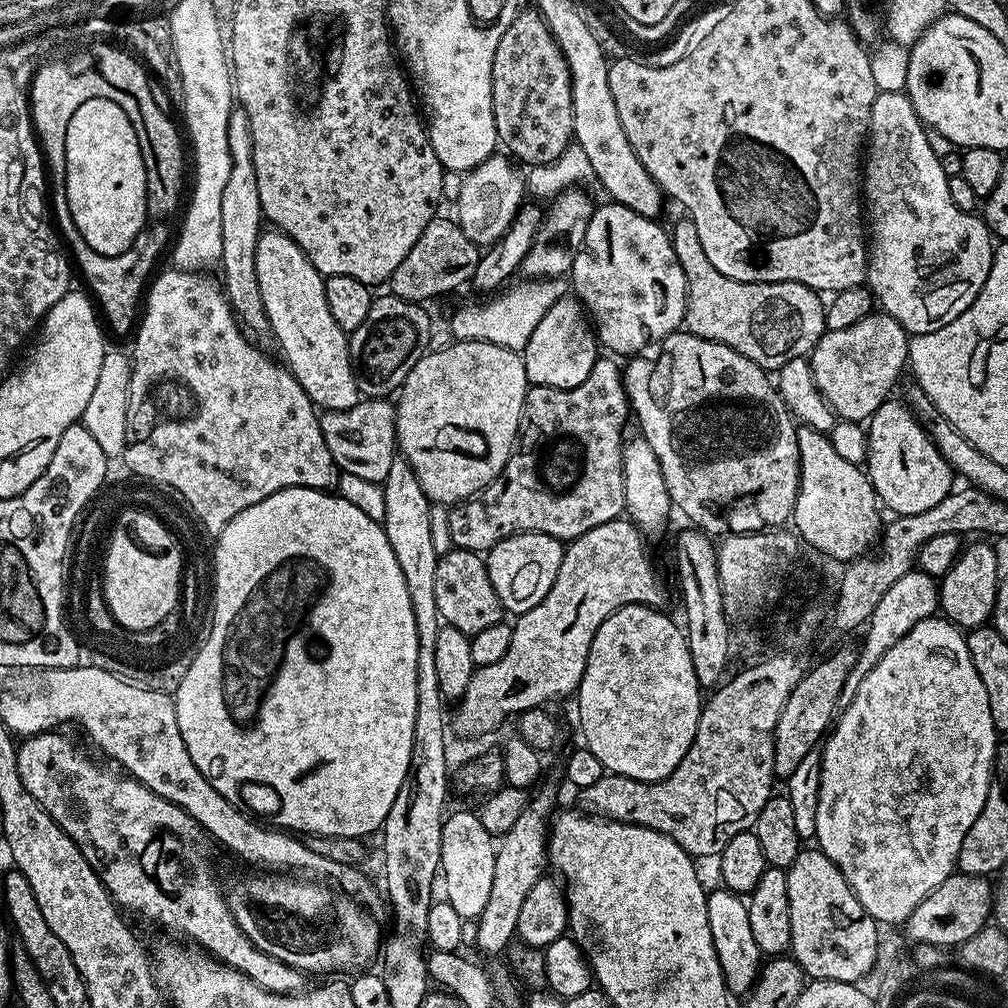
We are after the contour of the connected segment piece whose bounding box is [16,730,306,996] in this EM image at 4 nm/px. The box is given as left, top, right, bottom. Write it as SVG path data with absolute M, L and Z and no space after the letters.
M60 730L39 732L36 736L21 739L16 749L18 775L26 785L26 790L30 790L34 798L38 798L42 810L46 810L46 814L50 814L50 818L54 818L54 822L58 822L60 829L78 846L78 850L99 874L104 889L112 895L117 905L124 910L129 908L142 919L173 932L176 935L173 937L191 942L197 949L221 960L226 966L238 970L248 980L253 980L258 986L274 994L293 996L295 992L305 991L305 973L258 950L258 946L254 946L254 942L250 942L250 938L242 934L238 922L234 922L225 889L222 884L220 888L216 868L212 865L214 844L204 827L186 810L154 794L144 784L139 784L137 780L124 774L116 777L102 765L88 760L87 754L62 733Z

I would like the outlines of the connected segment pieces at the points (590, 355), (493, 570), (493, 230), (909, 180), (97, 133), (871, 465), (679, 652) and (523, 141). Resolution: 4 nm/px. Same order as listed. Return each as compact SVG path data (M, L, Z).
M574 296L560 297L558 302L550 306L542 316L542 321L534 328L527 346L521 351L523 368L526 370L529 385L550 389L576 389L582 382L586 382L587 375L594 368L594 362L600 358L598 350L600 351L600 346L583 304Z
M519 532L495 544L486 554L486 563L490 586L494 586L494 594L498 594L501 609L511 614L534 610L534 606L546 598L550 586L554 586L564 550L565 545L561 540L541 532Z
M496 152L461 177L462 182L458 188L458 200L456 202L456 220L463 233L481 248L491 247L500 240L502 234L516 220L517 214L525 203L524 194L528 190L528 186L523 173L519 173L513 165L515 166L515 163L507 155Z
M877 91L874 98L874 106L870 110L866 155L862 160L862 204L866 209L866 228L870 233L870 239L866 244L868 249L868 279L866 284L867 287L872 287L872 292L876 295L877 302L880 303L877 305L887 312L889 316L893 316L904 327L905 332L912 336L921 336L922 334L930 334L934 330L942 330L942 326L954 322L954 318L958 318L958 314L962 314L962 310L966 310L972 305L974 298L978 298L982 286L986 286L986 274L990 274L992 253L994 251L994 236L979 215L958 210L958 206L954 206L954 202L950 202L949 177L942 170L940 156L938 152L932 149L932 144L928 141L929 133L918 118L907 91L899 91Z
M106 98L82 102L66 126L66 202L78 234L103 256L125 252L146 227L146 166L126 110Z
M890 398L866 422L868 434L868 458L866 461L866 471L868 480L872 483L872 489L876 492L876 499L885 509L889 508L889 513L905 516L906 514L922 514L922 510L930 510L930 506L938 506L942 498L946 498L948 493L953 491L954 473L946 458L934 446L934 442L928 437L916 420L916 415L909 410L907 403L896 401Z
M646 604L622 606L617 612L610 614L610 618L606 618L606 622L602 622L602 626L598 626L598 634L594 634L594 642L590 642L590 654L586 658L586 670L582 674L582 682L575 693L575 700L576 708L580 711L580 732L584 735L583 743L594 754L594 758L598 758L598 762L602 762L605 773L634 778L647 784L653 784L655 780L666 779L682 762L686 750L690 750L690 746L696 737L696 727L702 707L702 689L698 682L698 674L694 674L694 658L690 658L690 646L687 638L684 637L683 627L677 621L675 624L664 613L664 610L649 608Z
M531 6L517 12L514 22L506 26L498 50L494 50L492 105L497 141L508 147L509 157L524 166L554 162L573 143L570 68L554 34L550 34L546 22Z

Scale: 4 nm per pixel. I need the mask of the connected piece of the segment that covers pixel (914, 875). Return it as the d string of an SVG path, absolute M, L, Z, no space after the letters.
M943 618L918 622L918 626L910 630L910 634L894 642L894 646L890 646L890 650L882 654L878 666L874 666L874 670L870 670L870 674L862 678L862 686L858 686L854 702L850 702L850 706L846 706L846 710L839 713L834 727L827 733L822 744L818 818L814 840L820 851L826 854L826 858L830 858L830 862L834 862L838 870L842 870L858 902L862 902L864 909L881 925L903 925L904 921L910 918L910 914L914 914L917 906L938 886L942 886L948 876L957 871L956 859L958 850L962 850L962 838L966 838L966 830L974 826L974 818L982 814L982 806L986 806L997 743L998 729L990 714L990 698L986 694L986 686L982 686L982 678L978 678L978 670L974 670L965 633Z

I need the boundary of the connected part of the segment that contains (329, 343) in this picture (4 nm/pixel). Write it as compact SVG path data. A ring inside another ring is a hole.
M279 230L261 231L254 258L258 290L262 290L262 306L266 318L272 327L271 335L276 336L280 348L284 351L282 357L292 377L306 390L317 409L333 412L334 410L350 410L362 397L358 386L354 382L354 370L348 353L349 333L334 322L334 314L330 314L330 306L326 306L326 290L324 289L325 277L306 258L306 254L284 232Z

